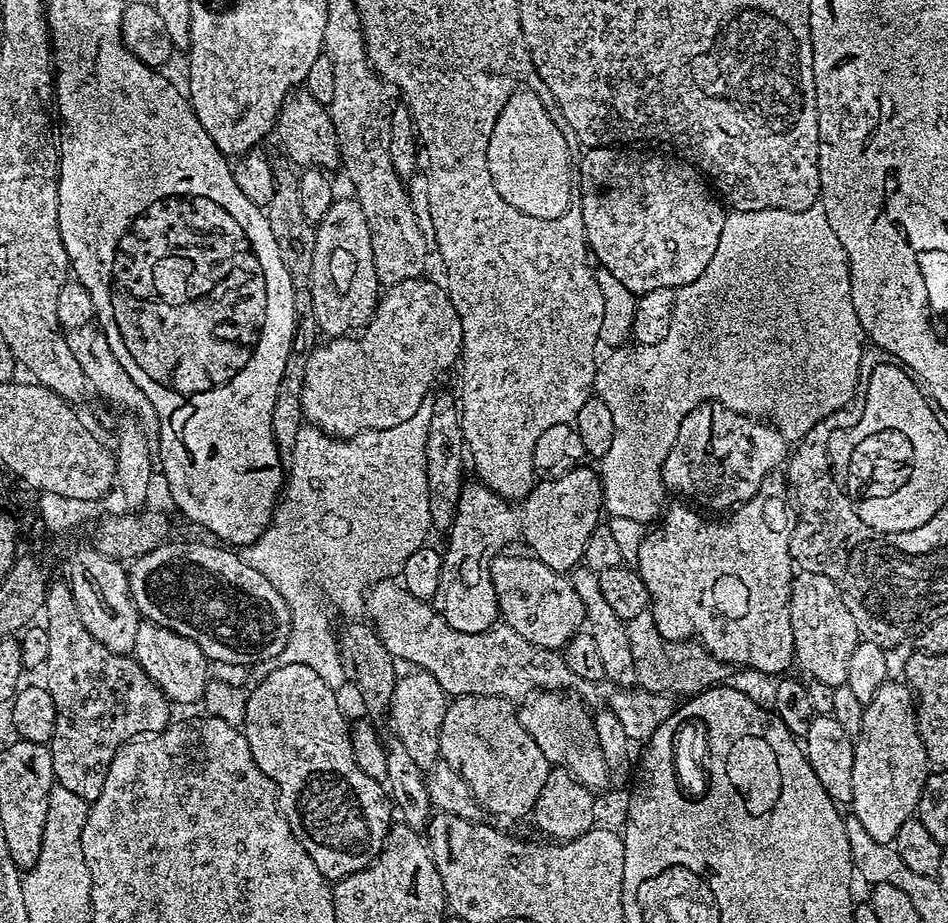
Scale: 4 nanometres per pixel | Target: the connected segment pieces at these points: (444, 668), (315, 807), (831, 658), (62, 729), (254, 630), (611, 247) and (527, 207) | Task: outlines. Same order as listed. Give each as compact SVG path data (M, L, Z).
M395 579L379 580L372 585L366 593L366 616L371 626L376 629L382 645L397 661L405 660L417 669L429 672L430 675L442 686L442 690L450 698L458 696L493 696L502 698L509 702L524 702L533 694L542 692L562 692L571 693L573 690L579 699L593 713L609 711L617 716L626 730L628 739L632 742L646 742L660 726L670 718L673 712L677 711L678 704L673 697L662 692L645 692L643 690L632 691L626 688L619 688L611 682L593 682L591 680L580 680L570 666L566 666L563 655L555 648L543 648L534 646L522 638L511 626L503 622L497 623L495 628L486 630L482 634L462 634L454 630L442 617L438 615L436 609L426 600L414 598L404 589L403 583Z
M281 663L253 692L247 693L246 714L242 731L250 742L254 762L276 785L280 812L286 818L294 838L302 842L302 850L314 858L314 866L330 882L345 880L350 874L369 868L388 837L394 820L394 808L389 793L379 780L362 774L350 750L350 724L336 701L337 693L310 666Z
M799 571L792 582L791 628L795 640L795 661L807 677L826 685L847 683L849 660L860 641L857 622L846 606L837 584L822 574Z
M53 583L49 587L42 613L49 634L49 656L45 660L43 671L48 672L46 686L50 690L50 698L54 698L56 721L52 735L52 765L56 775L55 783L66 786L78 798L94 801L102 794L106 782L108 767L116 752L132 740L145 734L163 732L173 719L173 705L162 694L162 690L142 670L142 666L131 655L114 654L82 626L82 618L78 618L78 606L74 606L74 594L67 583Z
M165 542L157 546L156 549L150 550L144 556L139 556L131 561L130 567L127 569L128 585L132 591L132 597L136 603L141 617L149 624L157 624L166 630L174 630L174 634L190 638L190 642L194 642L202 651L209 661L220 664L256 664L259 660L276 660L282 654L282 650L286 646L286 642L292 633L292 623L290 622L290 610L286 598L282 598L278 594L278 590L274 588L263 577L254 570L253 566L248 566L243 560L239 551L233 550L228 546L221 546L216 542L208 542L212 544L172 544L173 542Z
M611 145L588 148L582 160L580 207L589 251L634 296L662 288L677 289L694 282L706 270L718 248L727 216L725 205L700 170L687 161L654 150L638 152L623 148Z
M519 89L506 102L487 147L487 165L494 178L495 188L506 202L518 208L524 214L534 218L553 220L568 212L573 205L572 200L572 164L568 142L560 130L561 125L554 122L541 98L526 90Z

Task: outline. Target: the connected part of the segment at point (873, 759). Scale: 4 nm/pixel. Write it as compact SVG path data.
M889 682L883 684L871 702L864 706L860 733L854 737L854 798L850 805L851 815L862 822L874 842L892 844L902 822L916 816L916 807L922 794L922 786L930 774L926 746L920 737L916 721L916 705L912 689L907 683Z

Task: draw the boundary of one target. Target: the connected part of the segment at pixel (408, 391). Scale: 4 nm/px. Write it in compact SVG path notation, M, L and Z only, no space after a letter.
M421 278L398 282L396 285L389 287L380 297L380 303L376 305L376 315L372 317L368 327L363 329L359 338L353 338L351 335L341 336L339 338L329 339L328 344L321 343L312 349L307 357L305 366L304 389L301 394L301 408L304 411L304 419L309 425L312 425L328 436L337 438L347 438L357 436L370 430L390 430L390 426L399 426L400 423L406 422L406 418L411 418L413 414L418 414L418 406L422 406L424 400L429 399L432 383L436 380L436 375L443 368L448 368L452 363L461 359L464 351L464 327L458 316L458 310L454 306L452 297L449 296L447 287L435 284L429 278Z

